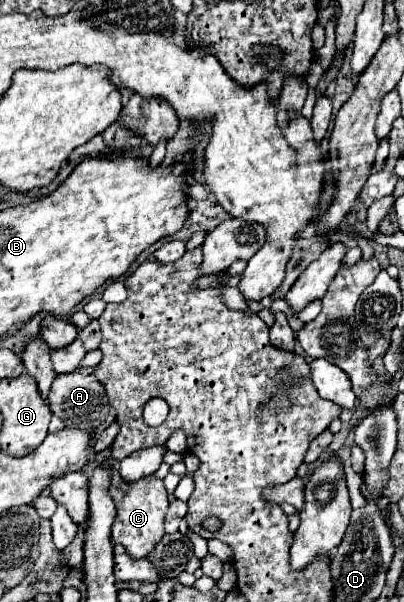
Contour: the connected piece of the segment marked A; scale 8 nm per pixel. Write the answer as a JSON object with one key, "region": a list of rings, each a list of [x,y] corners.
{"region":[[[79,372],[57,376],[47,402],[51,412],[59,416],[67,428],[77,428],[83,418],[103,420],[109,408],[103,384],[93,374],[83,376]]]}

